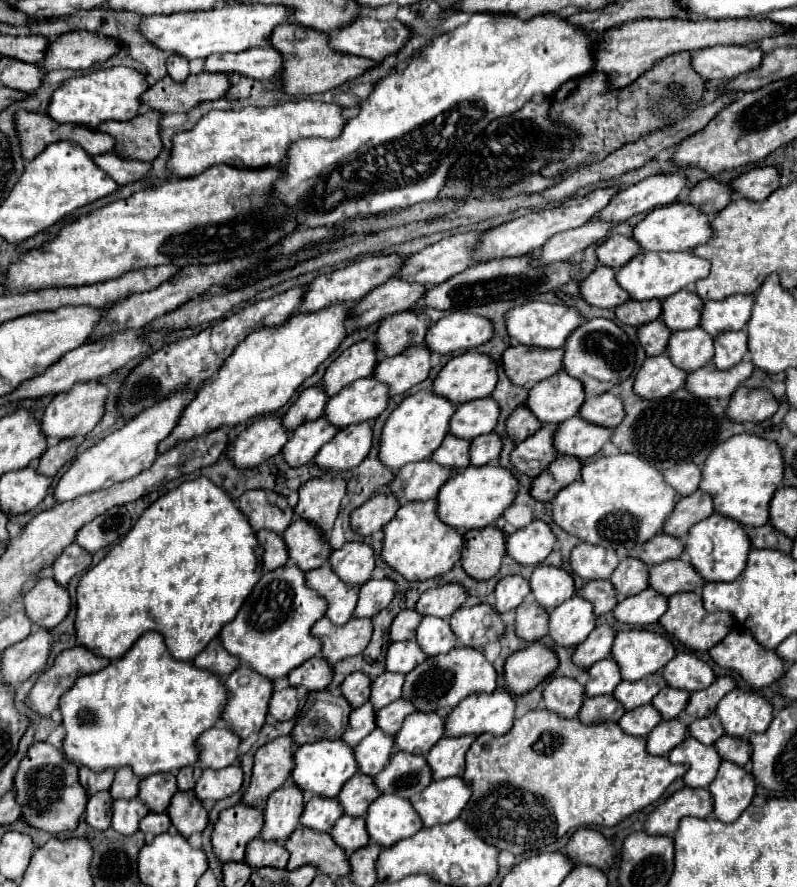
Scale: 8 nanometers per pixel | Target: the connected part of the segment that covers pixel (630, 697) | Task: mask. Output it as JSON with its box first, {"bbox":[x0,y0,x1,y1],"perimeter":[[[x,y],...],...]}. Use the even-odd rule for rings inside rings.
{"bbox":[612,673,662,711],"perimeter":[[[654,673],[650,677],[644,677],[642,681],[634,681],[634,683],[622,681],[614,689],[612,697],[616,701],[620,701],[626,711],[636,709],[640,705],[648,705],[652,701],[652,697],[660,691],[660,679],[662,679],[662,675],[660,673]]]}

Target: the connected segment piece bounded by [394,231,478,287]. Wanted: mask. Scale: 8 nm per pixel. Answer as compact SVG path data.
M478 231L442 239L434 245L422 249L420 253L414 253L414 255L406 257L404 263L402 263L402 269L398 269L398 273L394 273L394 277L400 277L402 281L418 283L418 285L424 285L424 287L434 287L438 283L444 283L452 275L462 273L464 269L470 267L470 257L472 257L472 249L476 245L476 239L478 239Z

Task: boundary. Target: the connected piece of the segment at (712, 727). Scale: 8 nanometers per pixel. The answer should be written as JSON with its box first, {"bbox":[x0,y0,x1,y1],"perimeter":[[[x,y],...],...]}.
{"bbox":[688,715,722,745],"perimeter":[[[710,715],[710,717],[702,717],[702,719],[694,719],[688,725],[688,733],[690,737],[698,739],[702,745],[712,745],[718,737],[722,737],[722,727],[718,725],[718,717]]]}

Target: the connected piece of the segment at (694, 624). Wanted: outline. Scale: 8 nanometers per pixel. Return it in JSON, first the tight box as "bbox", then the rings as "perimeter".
{"bbox":[660,593,732,651],"perimeter":[[[674,593],[668,599],[668,611],[662,615],[660,625],[676,637],[682,645],[694,651],[708,651],[718,641],[722,641],[732,631],[732,617],[728,613],[706,613],[702,605],[702,597],[696,593]]]}

